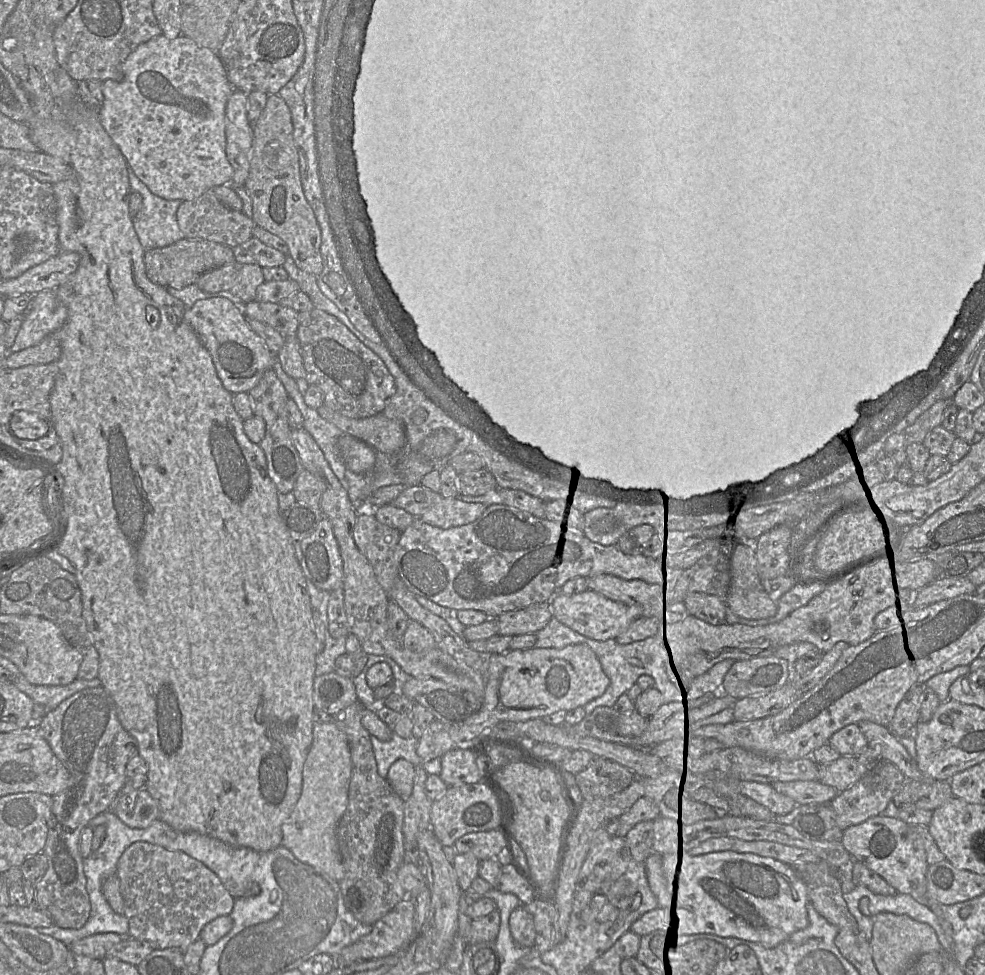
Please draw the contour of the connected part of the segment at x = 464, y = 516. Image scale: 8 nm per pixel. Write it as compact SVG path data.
M442 498L418 519L432 526L447 529L472 523L485 508L482 503L465 502L459 498Z

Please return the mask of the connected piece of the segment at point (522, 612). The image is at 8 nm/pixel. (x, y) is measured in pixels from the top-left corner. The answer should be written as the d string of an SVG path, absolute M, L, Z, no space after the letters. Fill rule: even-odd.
M549 603L534 604L526 608L509 611L498 616L498 634L517 636L536 634L552 619Z

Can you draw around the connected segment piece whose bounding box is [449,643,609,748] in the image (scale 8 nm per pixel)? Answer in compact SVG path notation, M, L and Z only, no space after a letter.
M586 644L569 645L564 648L537 648L508 650L503 654L492 654L483 705L479 712L472 715L463 724L449 725L449 734L459 747L468 748L473 741L486 737L494 726L501 722L520 722L544 718L560 710L570 711L584 707L591 700L601 696L609 685L609 678L604 673L594 651Z

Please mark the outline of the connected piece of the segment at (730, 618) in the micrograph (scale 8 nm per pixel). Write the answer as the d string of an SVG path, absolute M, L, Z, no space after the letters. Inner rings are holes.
M781 525L763 533L754 542L740 542L732 545L730 552L730 587L726 596L728 606L726 623L745 624L748 626L767 625L767 619L777 610L779 598L770 599L762 583L764 576L773 578L788 575L789 545L793 533L793 526ZM747 619L760 619L747 620Z

